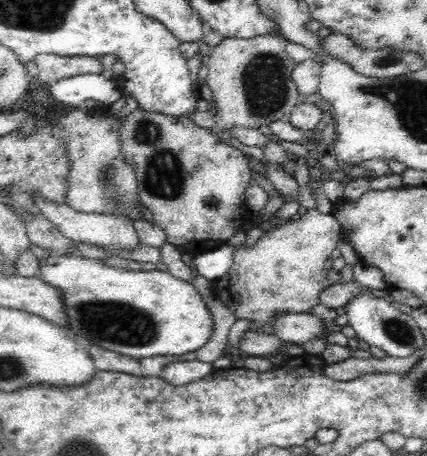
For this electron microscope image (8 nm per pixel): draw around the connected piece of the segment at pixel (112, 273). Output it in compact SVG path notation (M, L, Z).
M50 255L38 262L38 279L60 290L66 313L66 334L82 336L92 345L134 360L152 356L181 356L201 348L212 334L212 315L192 281L180 280L164 271L132 271L104 264L102 260L70 255Z

